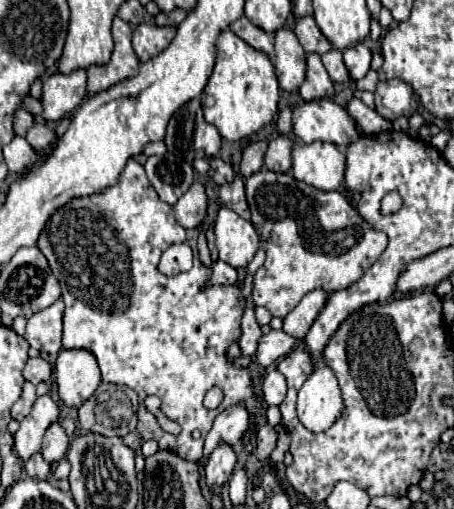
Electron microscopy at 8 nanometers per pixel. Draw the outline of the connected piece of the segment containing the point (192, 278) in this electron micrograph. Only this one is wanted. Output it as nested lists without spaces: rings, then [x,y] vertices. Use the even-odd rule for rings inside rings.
[[[128,160],[126,168],[124,168],[124,172],[122,172],[122,176],[120,176],[118,186],[108,188],[108,190],[102,192],[102,194],[94,194],[94,196],[88,196],[88,198],[76,198],[76,200],[72,200],[70,204],[62,206],[62,208],[50,218],[50,222],[46,224],[46,228],[42,230],[42,234],[40,234],[40,238],[38,238],[38,248],[40,248],[42,254],[46,256],[50,268],[52,268],[52,274],[58,278],[60,286],[62,286],[62,300],[64,300],[64,304],[66,304],[62,348],[66,348],[66,350],[74,350],[74,348],[76,348],[76,350],[88,350],[88,352],[92,352],[92,354],[96,356],[96,360],[98,360],[98,366],[100,366],[100,372],[102,372],[102,382],[110,382],[110,384],[118,384],[118,386],[130,386],[132,390],[136,390],[138,396],[140,396],[140,408],[138,408],[138,426],[136,426],[134,432],[138,434],[138,438],[140,438],[140,440],[156,440],[160,450],[170,450],[170,452],[178,454],[180,458],[184,458],[184,460],[188,460],[188,462],[198,462],[198,460],[200,460],[204,438],[206,438],[208,430],[212,428],[214,418],[216,418],[220,412],[224,412],[226,408],[230,408],[230,406],[244,406],[244,408],[248,410],[248,414],[250,414],[250,428],[248,428],[248,432],[244,434],[244,440],[246,440],[246,442],[250,440],[250,432],[254,432],[254,426],[258,424],[258,416],[260,416],[258,394],[254,392],[254,386],[252,386],[252,372],[250,372],[248,368],[244,368],[244,366],[236,366],[234,360],[228,356],[230,344],[236,342],[236,340],[240,338],[240,334],[242,334],[240,322],[242,322],[242,314],[244,314],[244,308],[246,308],[246,300],[242,298],[242,292],[240,292],[240,286],[238,286],[238,284],[232,284],[232,286],[230,286],[230,284],[226,284],[226,286],[212,286],[212,288],[208,288],[206,292],[202,292],[202,286],[210,280],[210,268],[206,268],[206,266],[200,262],[200,258],[198,258],[198,248],[196,248],[196,240],[198,240],[198,228],[186,230],[186,228],[182,228],[182,226],[176,222],[174,206],[170,206],[170,204],[166,204],[166,202],[160,202],[156,190],[152,190],[152,184],[148,182],[148,178],[146,178],[146,174],[144,174],[144,168],[142,168],[136,160]],[[174,242],[186,242],[186,244],[190,244],[190,248],[194,250],[194,266],[192,266],[190,272],[184,272],[184,274],[178,274],[178,276],[164,276],[164,274],[158,272],[156,266],[158,266],[158,260],[160,260],[162,252],[164,252],[170,244],[174,244]],[[214,386],[218,386],[218,388],[224,392],[224,402],[222,402],[216,410],[208,410],[208,408],[204,408],[202,400],[204,400],[206,392],[208,392],[210,388],[214,388]],[[148,394],[154,394],[154,396],[158,396],[158,398],[162,400],[162,412],[164,412],[170,420],[178,422],[186,434],[172,436],[172,434],[166,434],[166,432],[158,426],[156,416],[150,414],[150,412],[146,410],[146,406],[144,406],[144,398],[146,398]]]

